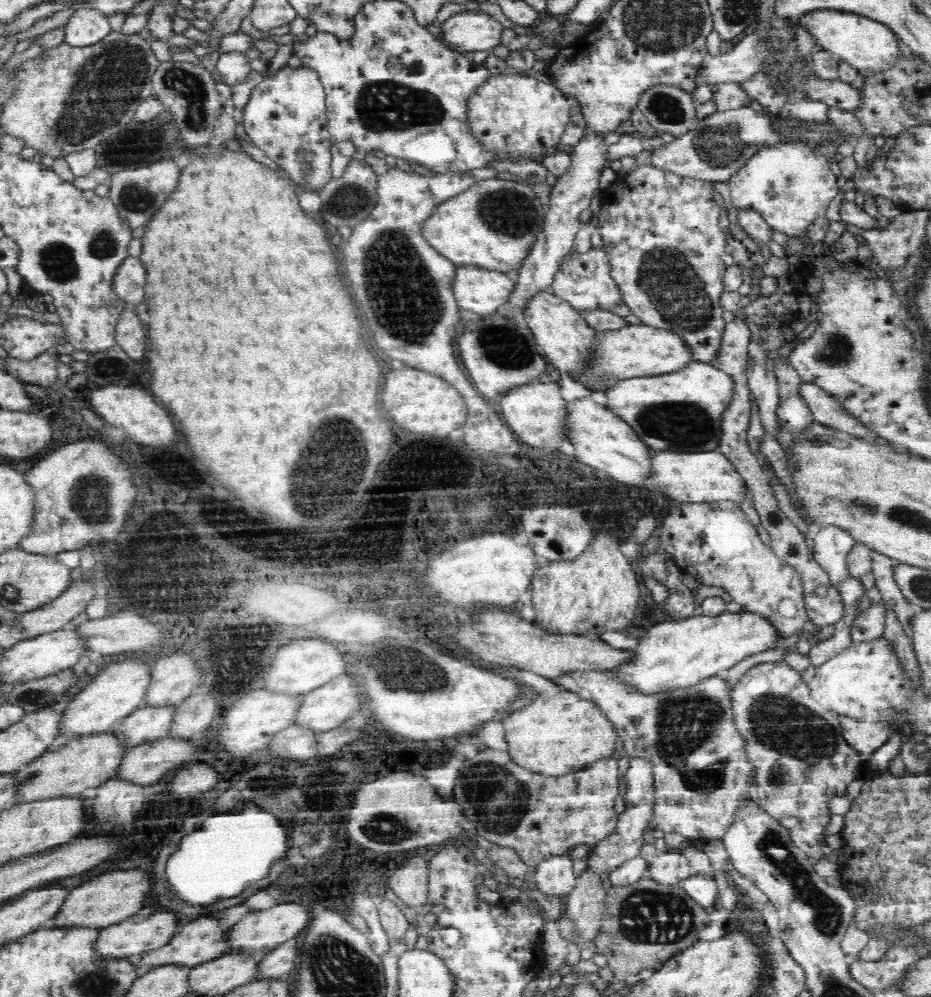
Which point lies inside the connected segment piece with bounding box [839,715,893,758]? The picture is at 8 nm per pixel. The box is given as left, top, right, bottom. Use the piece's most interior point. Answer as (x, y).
(865, 737)

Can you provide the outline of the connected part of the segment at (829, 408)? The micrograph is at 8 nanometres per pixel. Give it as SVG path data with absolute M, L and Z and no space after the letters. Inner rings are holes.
M803 382L801 384L801 395L807 400L815 422L828 425L870 444L890 446L892 449L902 451L902 448L898 445L882 438L874 429L850 414L849 410L844 408L843 403L830 396L819 386Z

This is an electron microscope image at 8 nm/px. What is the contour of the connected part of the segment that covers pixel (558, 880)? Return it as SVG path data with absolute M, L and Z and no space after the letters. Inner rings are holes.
M571 853L552 854L536 867L535 880L543 893L567 895L572 892L577 877L574 876L574 858Z

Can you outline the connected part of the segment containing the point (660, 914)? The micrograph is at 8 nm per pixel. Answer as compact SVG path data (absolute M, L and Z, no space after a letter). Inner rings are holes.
M649 874L648 876L645 875L644 877L640 878L638 882L628 884L628 886L612 885L607 890L604 914L601 920L599 931L597 932L597 936L594 938L594 942L598 948L596 952L599 954L604 954L607 957L607 966L613 970L615 981L625 981L629 974L638 974L641 970L644 970L644 968L656 968L656 964L658 964L658 962L665 964L668 962L668 960L672 960L672 958L676 956L675 954L680 954L680 952L684 952L686 948L690 948L690 946L694 944L694 940L696 940L698 932L704 928L704 920L706 920L706 918L708 918L708 906L702 906L697 900L694 900L694 898L692 898L679 883L664 884L662 882L658 882Z

